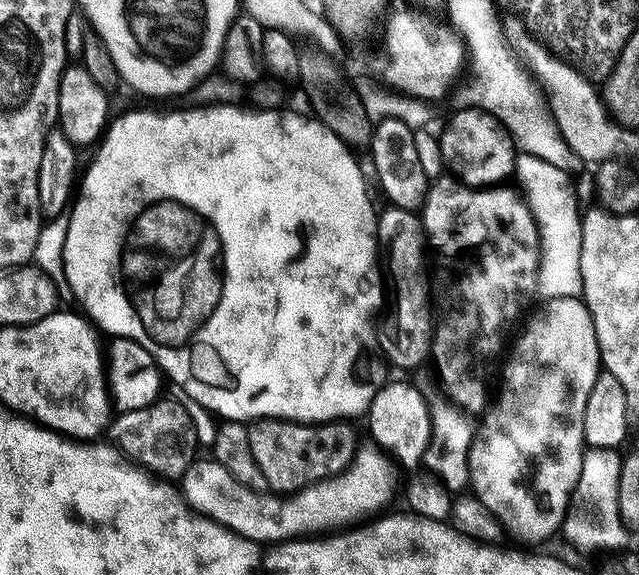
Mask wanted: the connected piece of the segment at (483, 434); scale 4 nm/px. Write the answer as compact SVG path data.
M583 298L549 299L543 305L545 307L537 306L527 316L524 332L515 336L516 344L514 339L512 352L511 347L507 352L508 360L507 355L503 360L504 384L500 387L500 400L485 413L480 427L478 423L468 450L471 494L494 513L509 536L524 543L540 543L561 530L572 491L582 473L586 452L583 414L587 397L602 372L594 321Z

